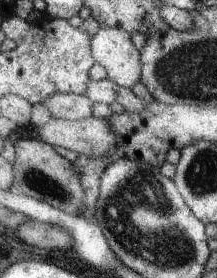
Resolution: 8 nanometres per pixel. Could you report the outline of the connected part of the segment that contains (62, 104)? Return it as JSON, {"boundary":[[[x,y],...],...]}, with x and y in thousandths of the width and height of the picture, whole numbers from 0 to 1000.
{"boundary":[[[281,331],[235,338],[189,367],[253,428],[364,435],[429,421],[429,367],[401,345]]]}

